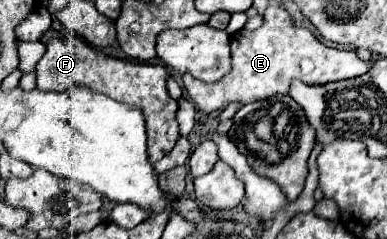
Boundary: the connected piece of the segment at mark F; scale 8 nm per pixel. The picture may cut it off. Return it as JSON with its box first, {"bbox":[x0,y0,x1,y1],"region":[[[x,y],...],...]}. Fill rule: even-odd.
{"bbox":[37,36,179,164],"region":[[[79,36],[51,40],[47,44],[47,52],[37,62],[37,88],[41,88],[43,92],[63,92],[71,86],[87,86],[111,96],[113,100],[139,108],[147,120],[147,146],[151,164],[167,156],[179,140],[179,124],[175,118],[179,104],[167,92],[167,78],[169,72],[165,66],[133,64],[111,58],[101,50],[91,48]]]}

